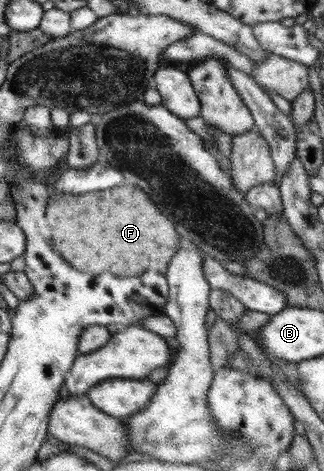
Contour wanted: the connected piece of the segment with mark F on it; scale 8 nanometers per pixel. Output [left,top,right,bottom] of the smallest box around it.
[45,186,179,277]

